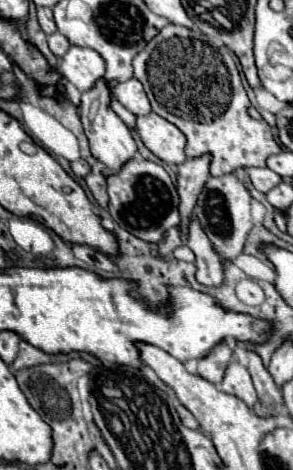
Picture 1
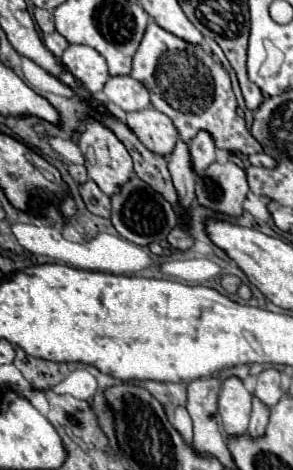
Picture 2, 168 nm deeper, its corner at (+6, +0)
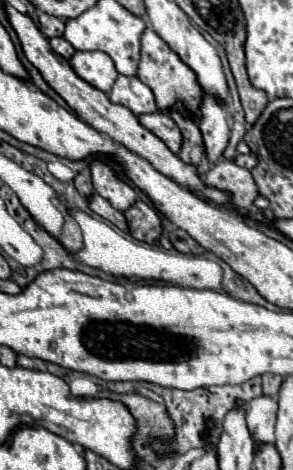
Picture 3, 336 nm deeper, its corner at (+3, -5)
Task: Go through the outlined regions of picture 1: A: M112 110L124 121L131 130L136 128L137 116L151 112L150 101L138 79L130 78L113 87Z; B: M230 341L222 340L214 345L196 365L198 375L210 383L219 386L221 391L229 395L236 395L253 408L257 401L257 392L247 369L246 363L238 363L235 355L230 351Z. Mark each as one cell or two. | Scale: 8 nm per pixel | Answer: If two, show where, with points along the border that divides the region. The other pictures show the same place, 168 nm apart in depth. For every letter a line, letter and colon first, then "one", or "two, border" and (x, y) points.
A: two, border (114, 99), (117, 99), (136, 116)
B: two, border (235, 358), (225, 368), (224, 374), (218, 383), (219, 385)

